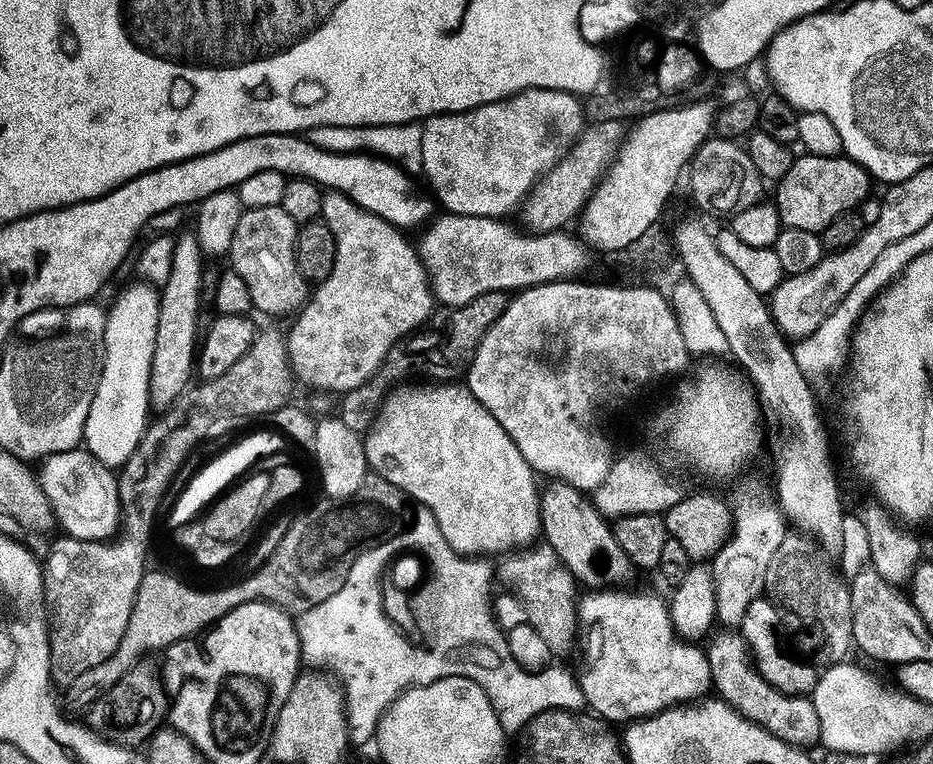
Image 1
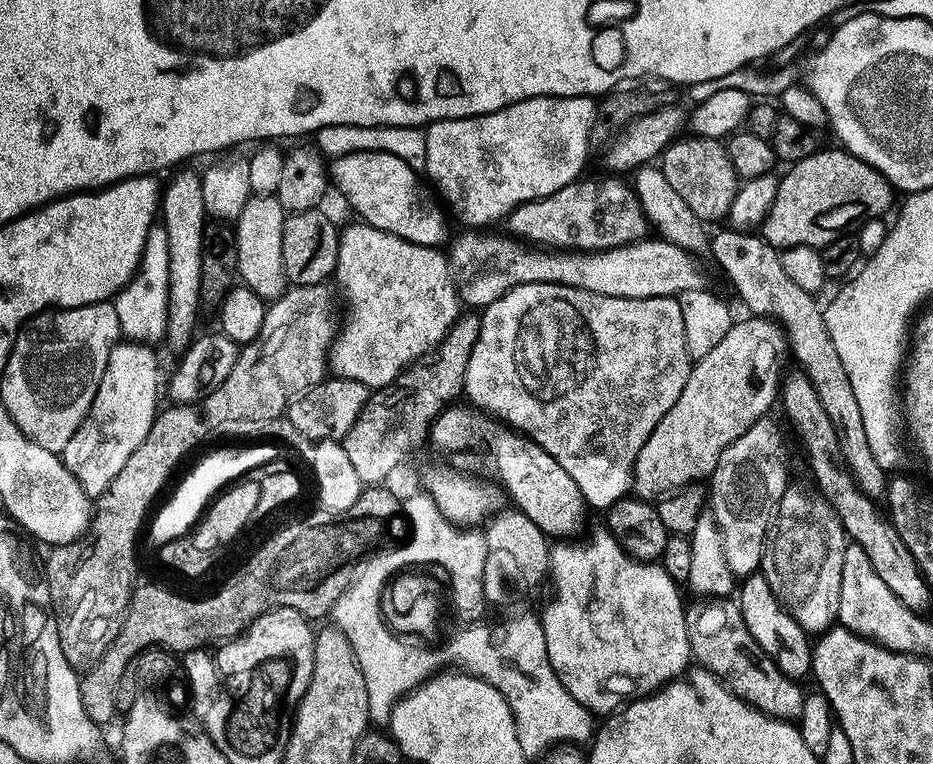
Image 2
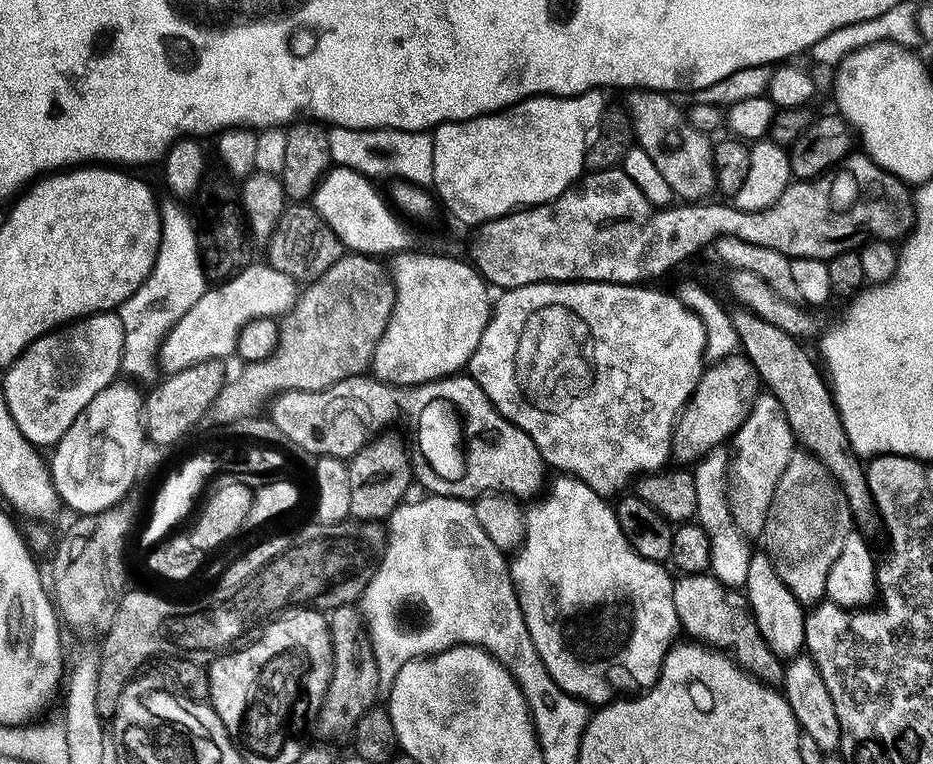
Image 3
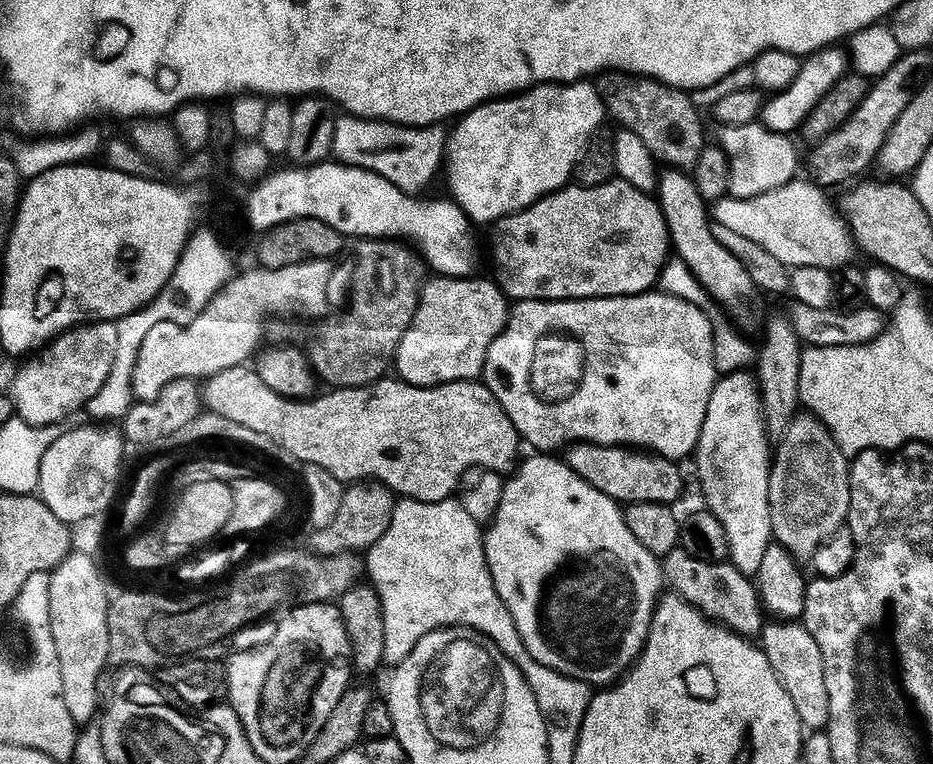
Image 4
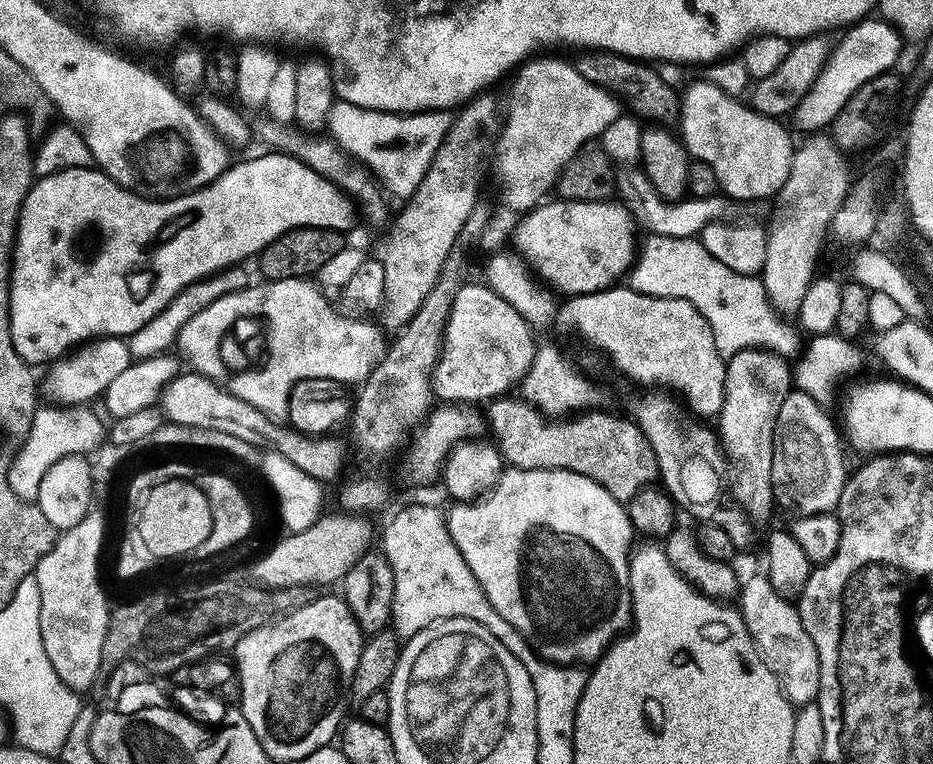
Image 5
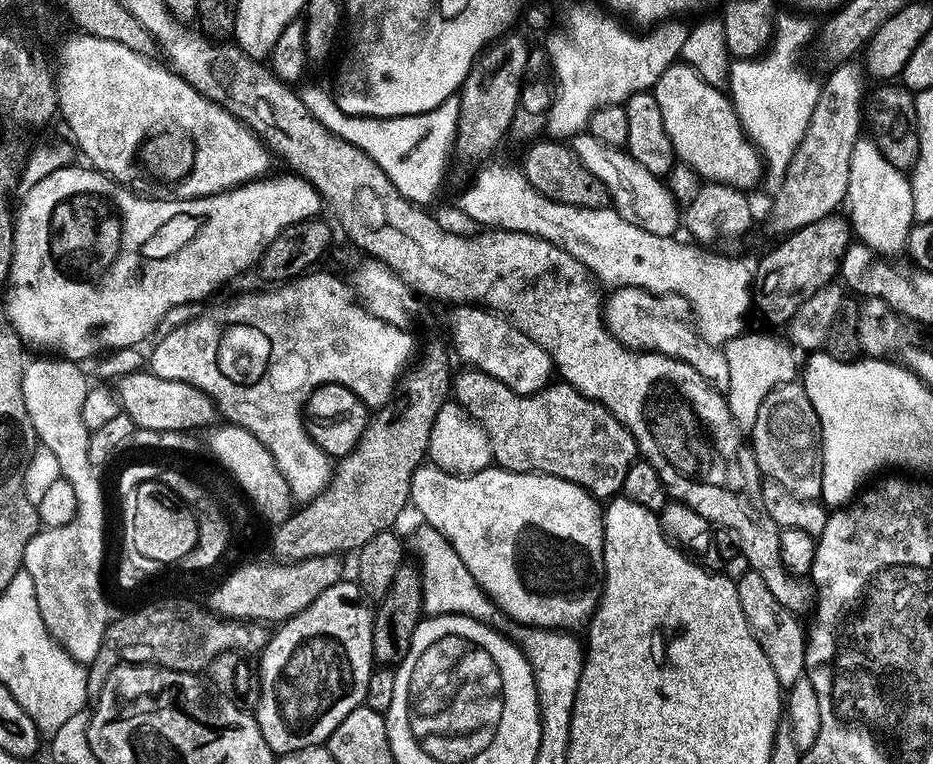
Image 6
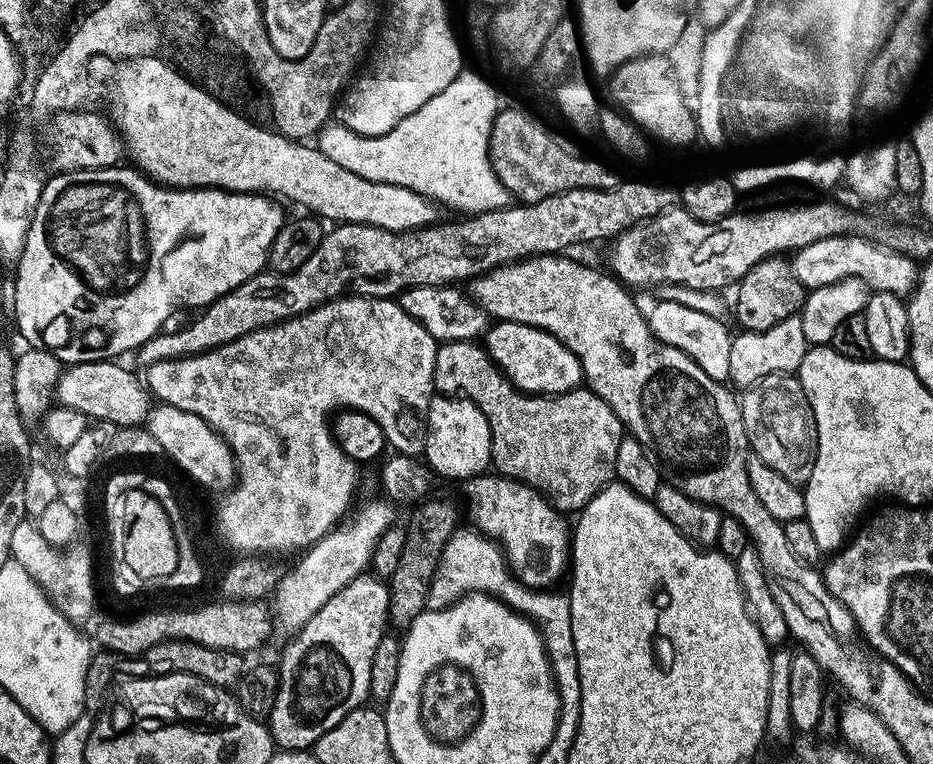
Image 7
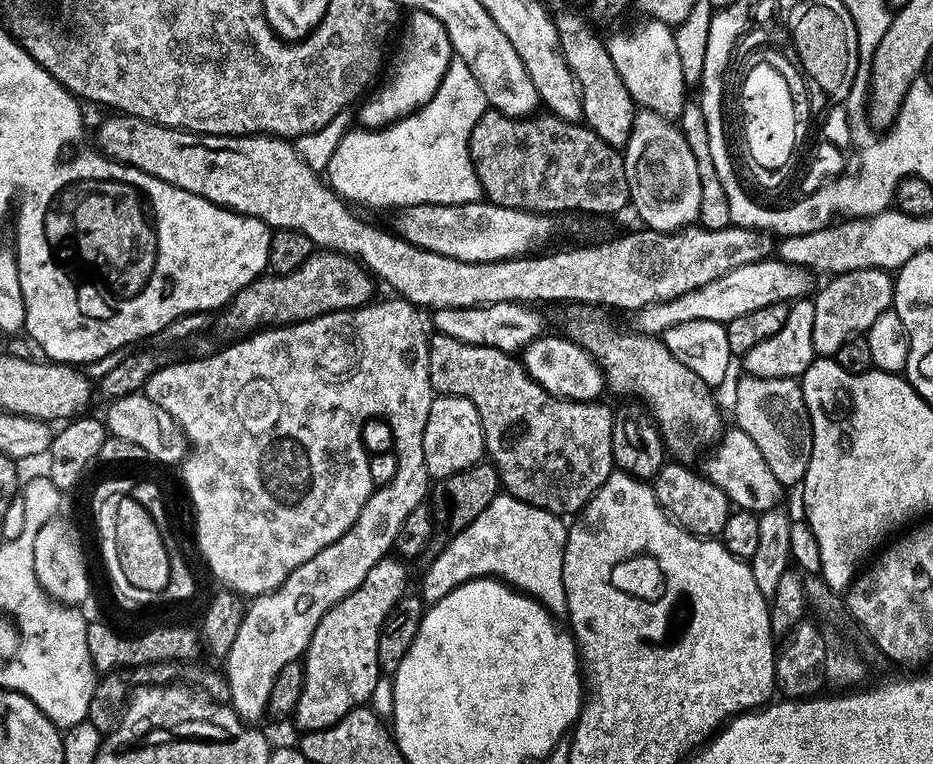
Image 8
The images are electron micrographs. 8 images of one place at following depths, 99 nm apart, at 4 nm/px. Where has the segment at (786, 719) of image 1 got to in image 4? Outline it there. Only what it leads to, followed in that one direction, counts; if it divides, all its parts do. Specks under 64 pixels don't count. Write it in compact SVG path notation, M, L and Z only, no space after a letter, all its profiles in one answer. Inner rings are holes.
M678 546L662 558L662 580L667 587L668 584L672 587L669 589L675 595L681 596L687 604L693 604L703 616L731 628L742 637L759 637L766 623L755 583L749 576L737 570L731 562L699 560L689 556L686 549Z

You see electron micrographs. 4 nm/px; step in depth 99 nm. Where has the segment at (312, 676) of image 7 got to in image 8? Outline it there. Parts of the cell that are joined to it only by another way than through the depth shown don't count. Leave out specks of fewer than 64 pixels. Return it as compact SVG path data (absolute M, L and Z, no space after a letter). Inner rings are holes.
M385 558L362 578L362 586L354 590L342 602L335 604L318 622L314 638L302 657L304 685L298 694L294 721L304 732L321 732L357 706L371 701L374 686L381 680L378 664L378 640L380 628L402 596L408 584L405 561Z

